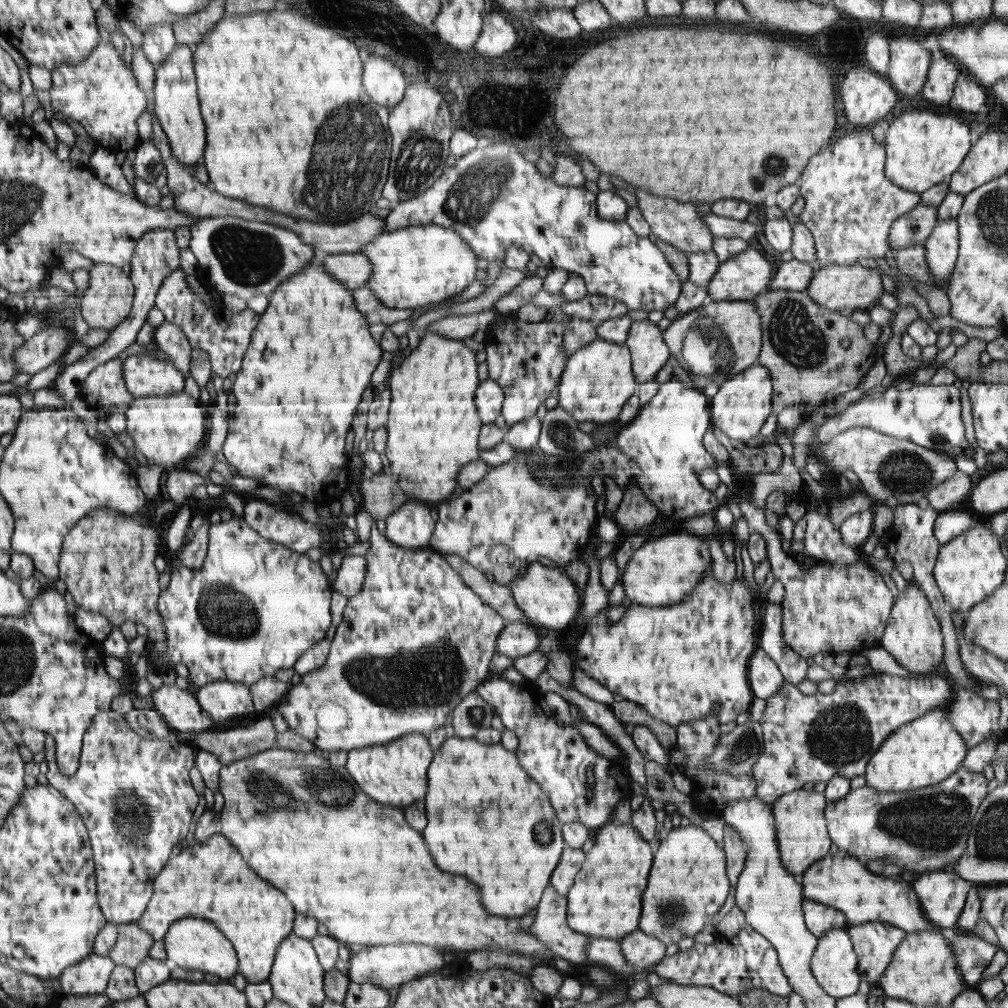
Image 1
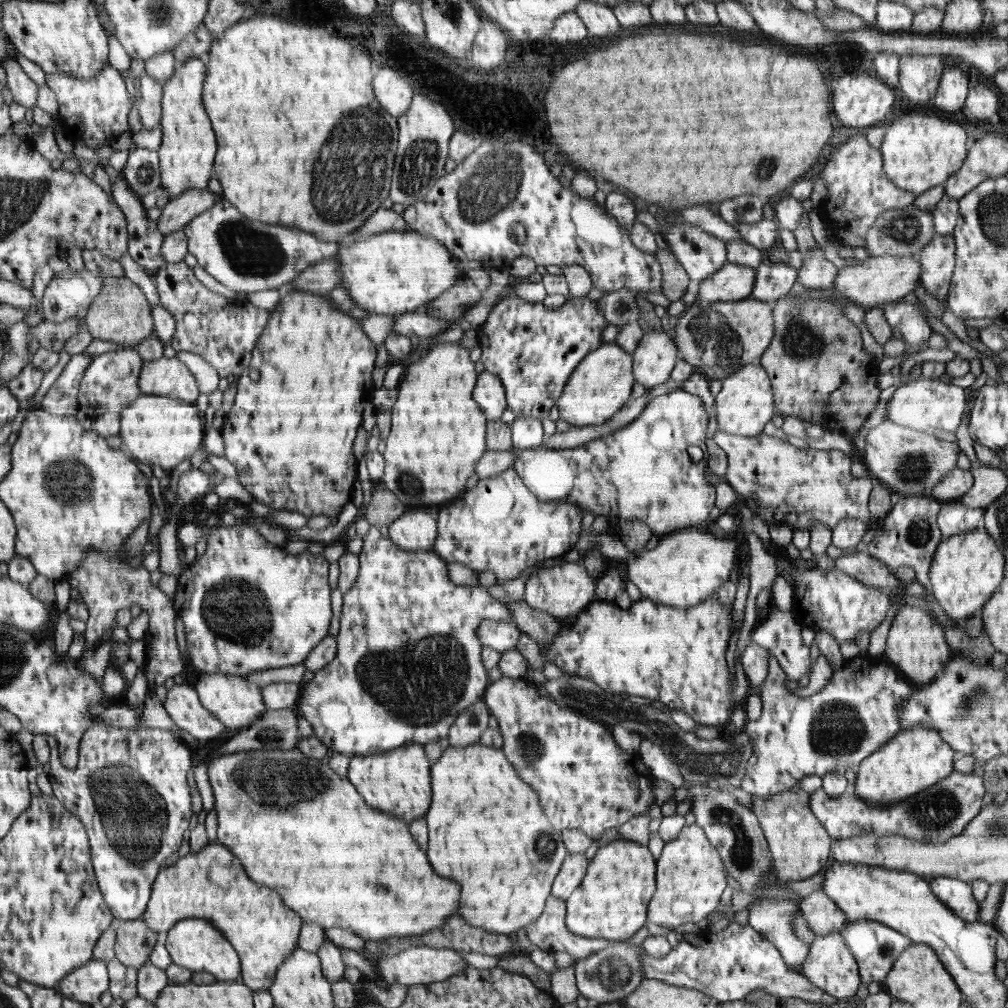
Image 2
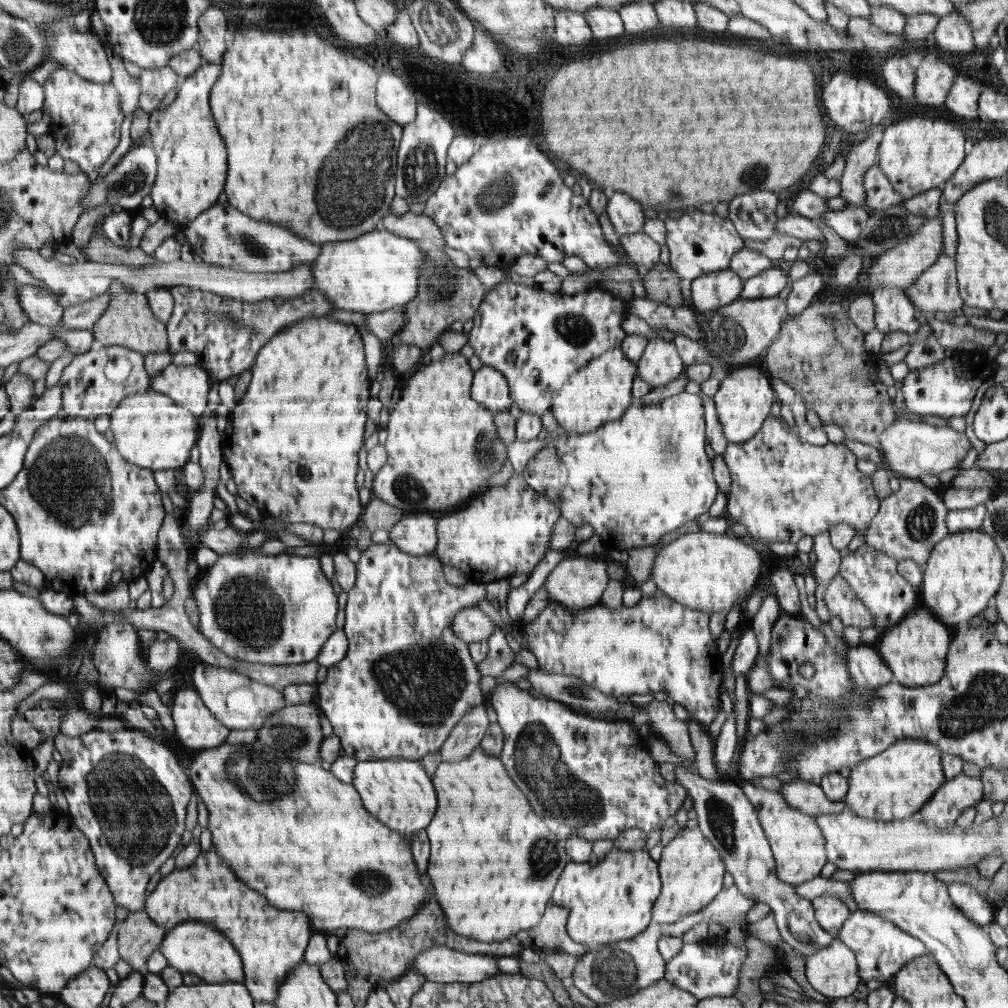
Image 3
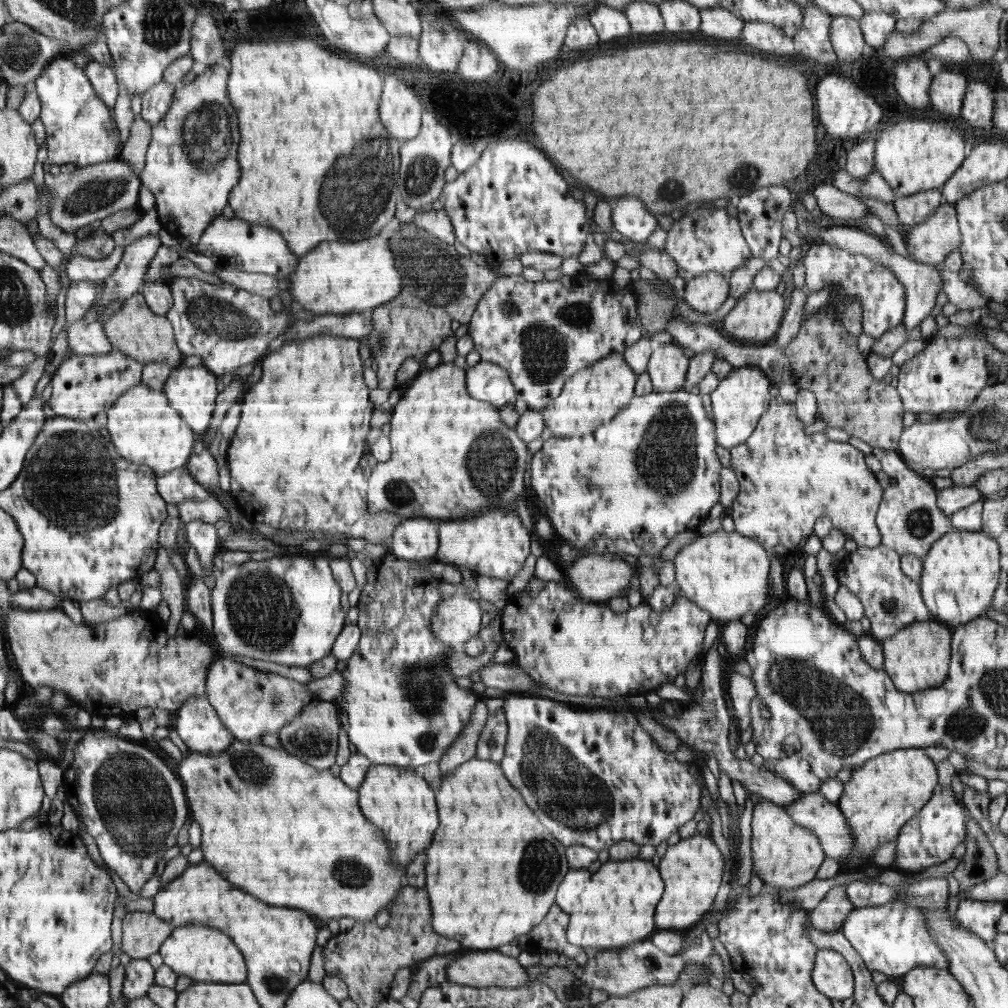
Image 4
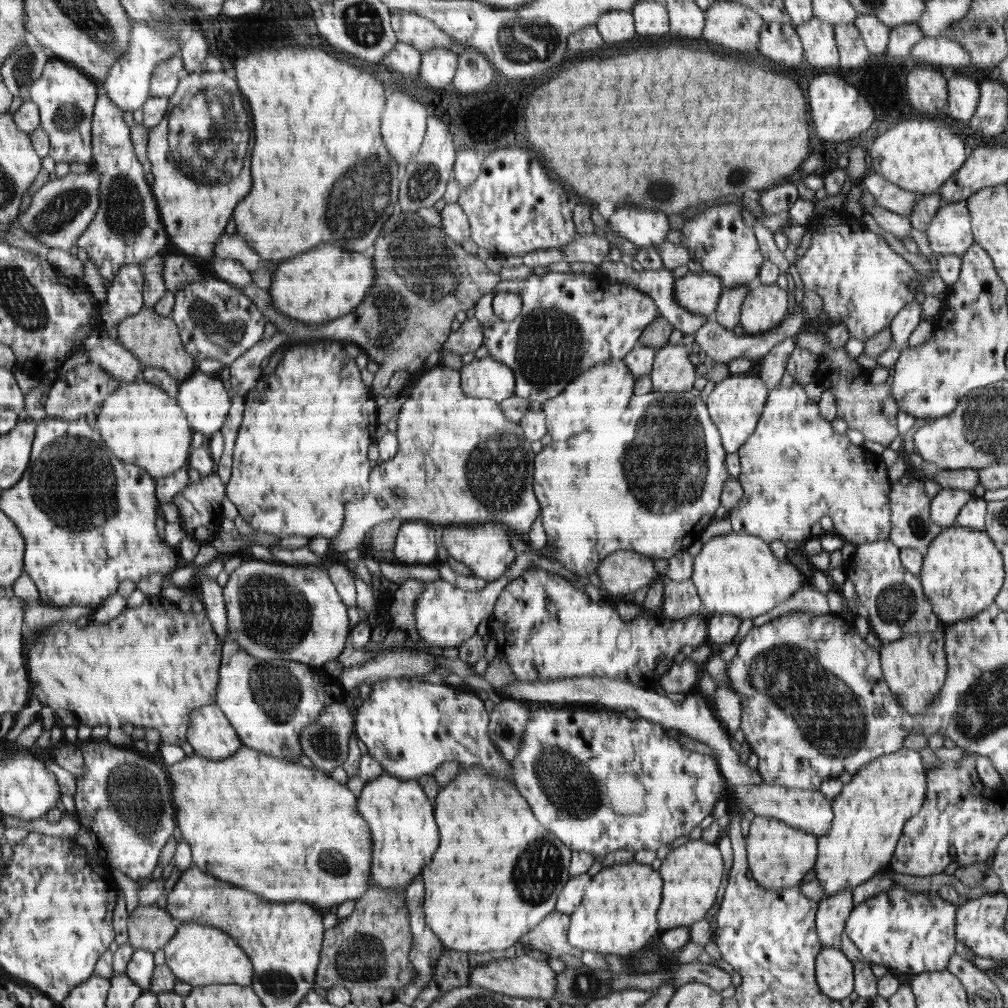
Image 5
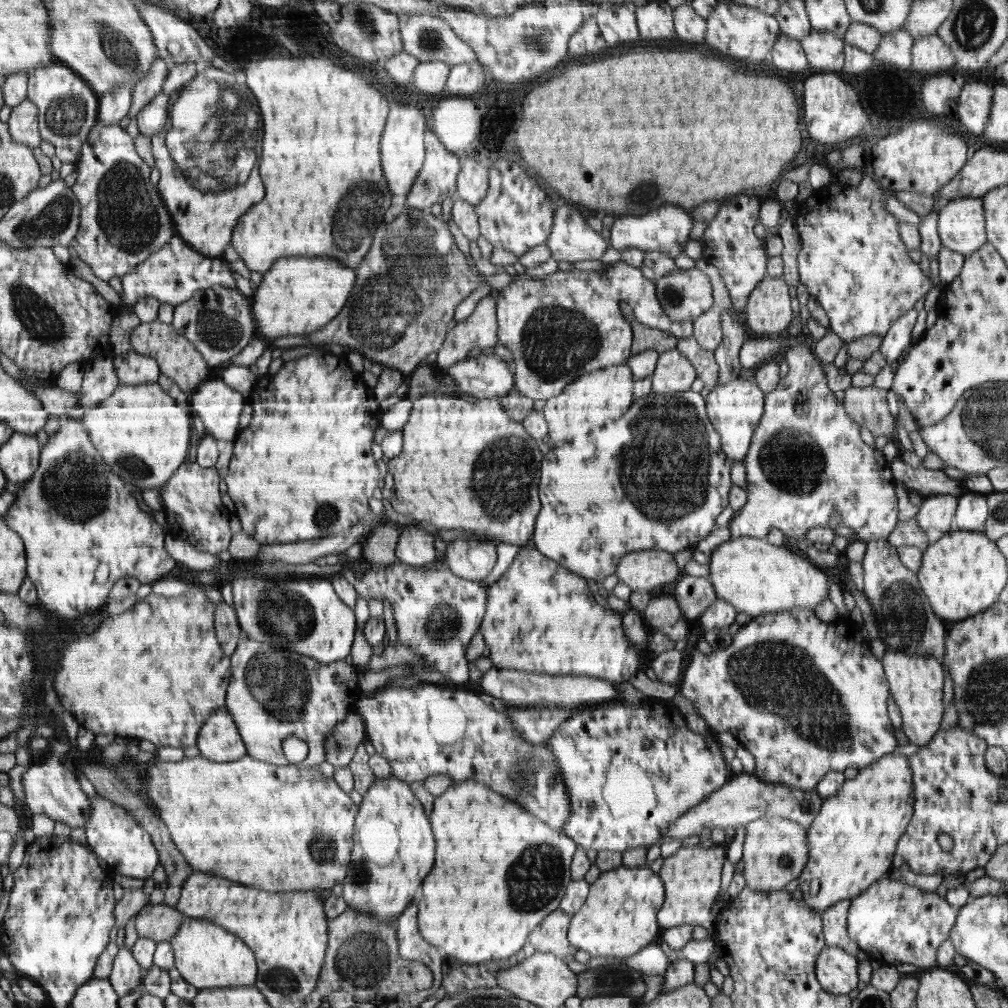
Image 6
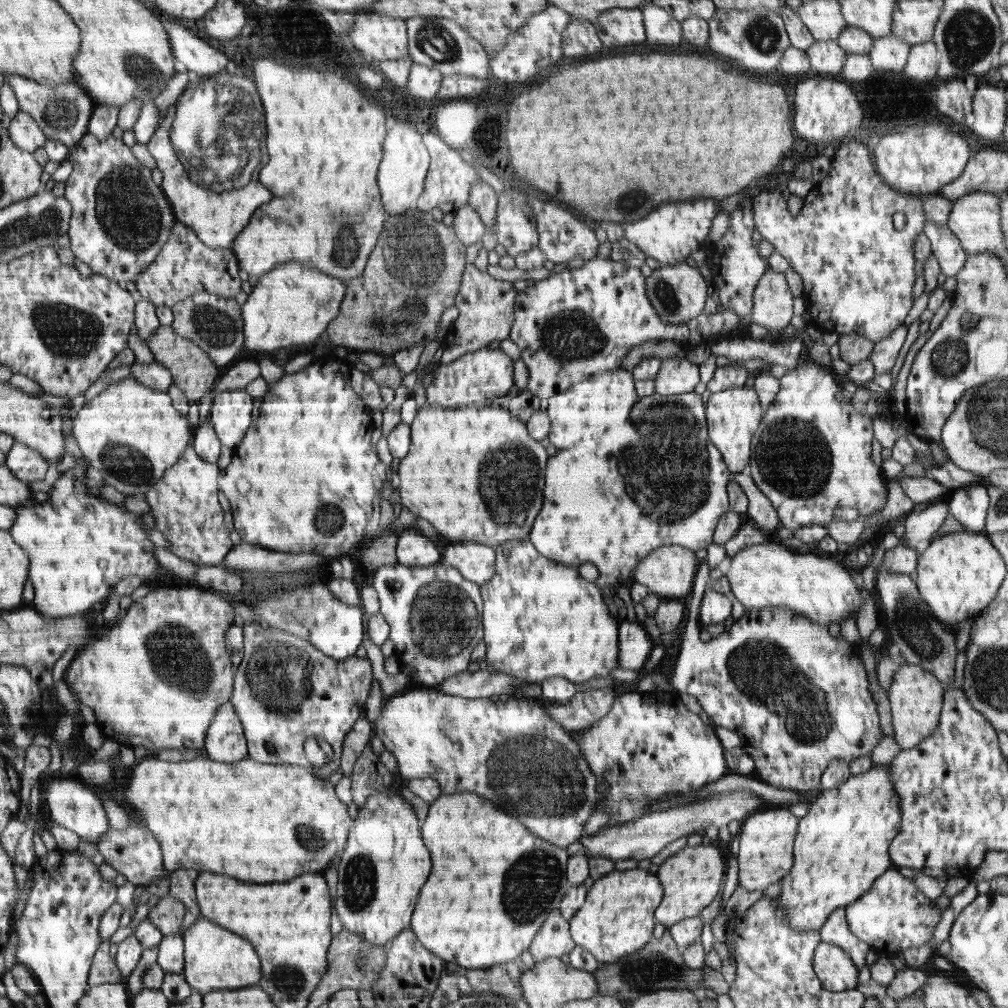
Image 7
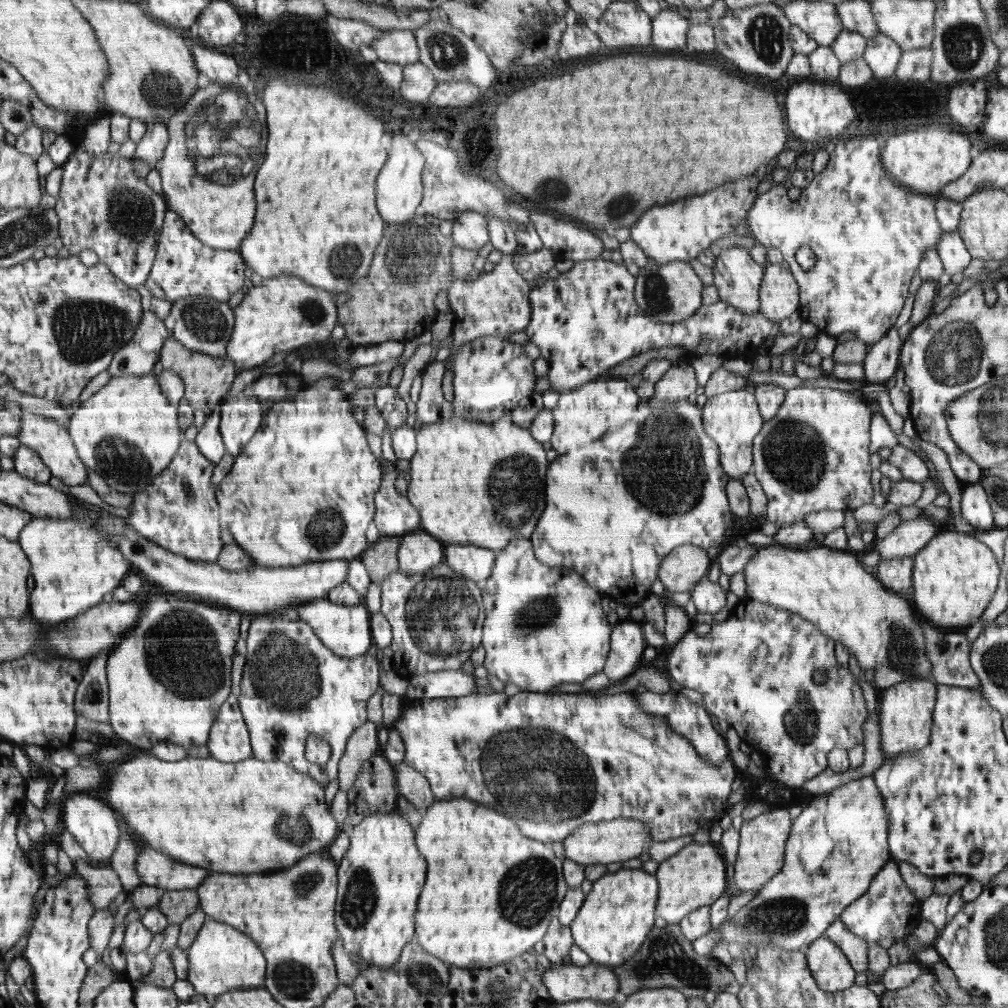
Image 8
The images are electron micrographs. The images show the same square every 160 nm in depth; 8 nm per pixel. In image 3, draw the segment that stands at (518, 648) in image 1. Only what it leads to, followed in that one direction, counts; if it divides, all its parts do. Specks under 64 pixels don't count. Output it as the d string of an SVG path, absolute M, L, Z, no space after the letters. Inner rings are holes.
M468 607L458 611L453 623L453 631L465 642L488 641L494 632L494 622L478 607Z

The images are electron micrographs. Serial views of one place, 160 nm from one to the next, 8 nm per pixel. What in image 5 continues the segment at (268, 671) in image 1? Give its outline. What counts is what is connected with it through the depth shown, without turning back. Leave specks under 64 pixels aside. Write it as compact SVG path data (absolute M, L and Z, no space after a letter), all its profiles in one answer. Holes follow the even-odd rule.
M248 557L232 574L223 587L228 638L242 649L260 660L293 660L300 664L322 667L328 660L334 660L346 648L346 640L352 628L348 624L346 605L342 604L340 593L322 565L287 565L281 562L257 561Z

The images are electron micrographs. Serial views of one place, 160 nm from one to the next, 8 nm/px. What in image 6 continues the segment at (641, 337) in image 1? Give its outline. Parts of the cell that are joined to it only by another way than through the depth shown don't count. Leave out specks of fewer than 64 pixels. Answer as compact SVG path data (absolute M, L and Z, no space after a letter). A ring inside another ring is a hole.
M677 349L661 352L651 374L651 390L660 394L690 391L697 372L694 365Z

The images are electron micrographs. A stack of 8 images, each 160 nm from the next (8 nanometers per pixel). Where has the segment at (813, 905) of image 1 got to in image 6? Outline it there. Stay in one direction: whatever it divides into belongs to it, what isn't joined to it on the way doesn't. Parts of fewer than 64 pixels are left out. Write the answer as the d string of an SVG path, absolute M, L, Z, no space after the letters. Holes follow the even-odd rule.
M840 900L829 906L822 914L823 935L826 947L840 947L856 956L859 946L849 937L847 931L847 914L851 900Z

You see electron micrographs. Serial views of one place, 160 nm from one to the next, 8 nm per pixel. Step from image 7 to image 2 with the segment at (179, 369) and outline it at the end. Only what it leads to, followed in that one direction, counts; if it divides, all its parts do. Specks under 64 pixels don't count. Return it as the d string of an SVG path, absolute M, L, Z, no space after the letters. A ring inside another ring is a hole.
M106 277L99 295L90 303L85 312L85 327L93 339L108 341L125 348L134 348L154 335L152 306L144 290L128 277Z

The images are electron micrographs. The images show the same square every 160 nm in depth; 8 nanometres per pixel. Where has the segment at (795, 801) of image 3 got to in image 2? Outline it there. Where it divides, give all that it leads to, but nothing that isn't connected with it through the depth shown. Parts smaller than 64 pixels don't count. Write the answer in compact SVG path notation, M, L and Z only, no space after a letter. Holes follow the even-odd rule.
M953 771L950 776L920 791L914 796L887 805L873 805L862 800L856 793L842 793L831 797L824 789L811 794L811 811L827 830L832 840L844 840L857 834L901 834L920 842L946 842L958 836L980 813L982 798L986 794L983 778L974 772Z

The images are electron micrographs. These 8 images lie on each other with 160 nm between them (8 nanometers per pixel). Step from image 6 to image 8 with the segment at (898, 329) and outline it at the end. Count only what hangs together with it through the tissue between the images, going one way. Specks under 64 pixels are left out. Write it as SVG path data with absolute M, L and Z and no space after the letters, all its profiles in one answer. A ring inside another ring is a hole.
M892 327L878 343L872 346L872 350L867 353L861 364L862 370L864 370L863 377L868 384L885 384L889 378L897 374L902 344L898 329Z

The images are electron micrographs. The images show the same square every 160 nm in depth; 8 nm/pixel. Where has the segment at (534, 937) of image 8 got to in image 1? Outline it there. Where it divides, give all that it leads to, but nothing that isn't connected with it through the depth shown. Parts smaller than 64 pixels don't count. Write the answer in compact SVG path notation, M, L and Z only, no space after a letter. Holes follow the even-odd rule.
M468 736L447 738L434 755L428 770L428 790L425 794L426 844L438 856L438 864L446 872L470 876L482 892L486 892L486 908L502 917L519 917L537 908L544 889L550 885L551 874L560 862L564 841L553 804L537 780L534 780L516 760L517 754L506 750L502 743L489 745ZM478 808L486 814L490 808L496 812L492 822L478 820Z

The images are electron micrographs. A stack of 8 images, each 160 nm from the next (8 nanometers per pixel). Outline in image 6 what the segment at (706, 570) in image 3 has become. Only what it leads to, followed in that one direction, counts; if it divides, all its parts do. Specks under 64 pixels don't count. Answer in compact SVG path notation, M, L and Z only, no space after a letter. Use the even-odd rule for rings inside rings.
M748 536L738 537L736 540L730 538L724 544L720 544L718 548L714 548L712 556L709 557L708 571L710 571L708 578L714 587L717 599L730 603L736 613L743 612L751 617L778 613L796 607L816 612L816 606L820 606L820 602L828 600L828 588L830 583L833 583L823 568L812 564L808 558L801 558L784 546L769 544L766 539Z

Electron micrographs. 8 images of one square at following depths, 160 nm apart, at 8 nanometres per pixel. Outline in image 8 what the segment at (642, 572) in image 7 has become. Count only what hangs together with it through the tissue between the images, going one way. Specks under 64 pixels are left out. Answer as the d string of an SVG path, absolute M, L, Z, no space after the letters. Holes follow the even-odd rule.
M678 546L662 560L658 580L667 588L667 592L691 591L707 577L712 561L700 547Z

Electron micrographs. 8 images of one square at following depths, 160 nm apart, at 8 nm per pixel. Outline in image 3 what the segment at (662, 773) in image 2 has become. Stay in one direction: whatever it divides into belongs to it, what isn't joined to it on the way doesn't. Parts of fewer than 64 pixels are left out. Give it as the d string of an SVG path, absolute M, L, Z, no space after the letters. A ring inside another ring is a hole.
M675 765L673 772L675 780L687 788L687 795L693 800L692 814L697 818L697 827L722 857L725 870L732 874L736 888L772 910L783 940L807 957L838 939L818 924L811 901L798 897L794 893L794 885L784 883L777 877L769 840L754 812L754 806L743 793L738 781L707 780L682 765Z

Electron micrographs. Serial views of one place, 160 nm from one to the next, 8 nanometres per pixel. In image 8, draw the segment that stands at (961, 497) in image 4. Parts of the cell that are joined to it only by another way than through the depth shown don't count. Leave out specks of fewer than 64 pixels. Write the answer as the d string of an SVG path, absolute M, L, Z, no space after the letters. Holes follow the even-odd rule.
M920 514L915 519L902 520L893 532L876 544L875 551L880 556L879 562L896 558L913 559L936 536L936 522L925 514Z

